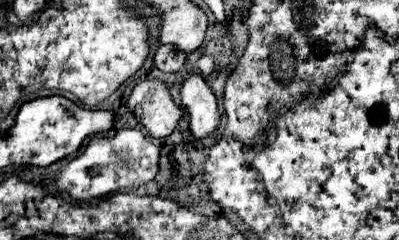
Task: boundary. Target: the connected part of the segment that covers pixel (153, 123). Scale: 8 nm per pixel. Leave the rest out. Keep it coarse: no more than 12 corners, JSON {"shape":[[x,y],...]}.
{"shape":[[138,83],[128,109],[154,139],[184,115],[168,85]]}

